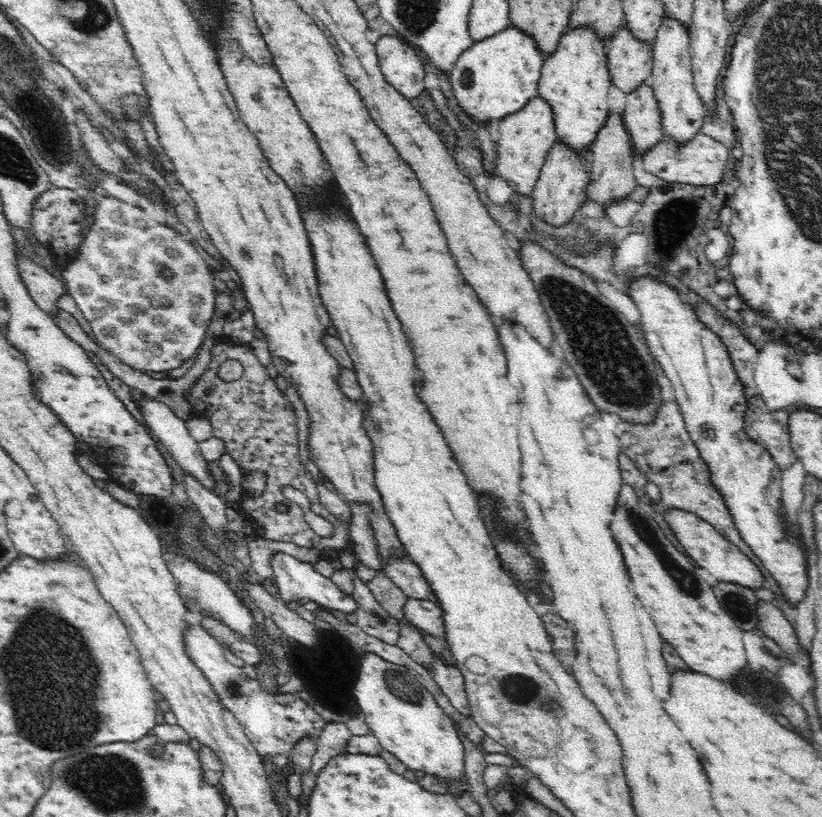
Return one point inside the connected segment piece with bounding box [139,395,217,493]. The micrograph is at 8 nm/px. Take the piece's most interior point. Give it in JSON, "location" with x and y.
{"location":[171,429]}

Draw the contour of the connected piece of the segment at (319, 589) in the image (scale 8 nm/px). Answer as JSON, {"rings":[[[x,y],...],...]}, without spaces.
{"rings":[[[278,552],[270,557],[270,564],[274,570],[275,580],[279,586],[280,595],[284,606],[291,603],[304,604],[304,602],[316,602],[325,610],[338,611],[346,616],[356,616],[360,609],[356,599],[348,593],[344,593],[332,579],[328,579],[316,572],[313,565],[302,562],[286,553]]]}

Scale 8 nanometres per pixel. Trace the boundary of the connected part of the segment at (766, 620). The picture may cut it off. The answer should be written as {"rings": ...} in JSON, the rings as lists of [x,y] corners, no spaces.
{"rings":[[[764,597],[758,603],[757,628],[763,630],[768,639],[779,644],[786,656],[800,654],[800,643],[790,620],[786,617],[786,612],[778,606],[772,606],[772,600],[766,600]]]}

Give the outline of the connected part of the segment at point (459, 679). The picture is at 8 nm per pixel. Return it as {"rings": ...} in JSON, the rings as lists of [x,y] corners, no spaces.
{"rings":[[[442,660],[436,662],[436,672],[431,674],[442,692],[448,696],[452,706],[464,716],[471,716],[471,708],[467,693],[465,692],[465,680],[458,668],[444,666]]]}

